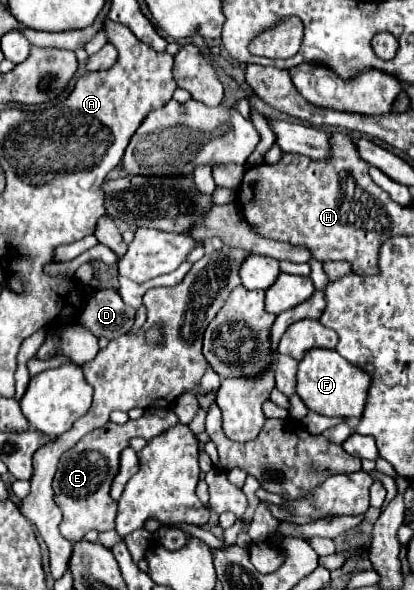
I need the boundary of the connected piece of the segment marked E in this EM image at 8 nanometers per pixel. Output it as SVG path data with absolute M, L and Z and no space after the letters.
M147 408L139 420L127 420L125 424L107 422L107 426L101 426L99 430L93 430L91 434L83 436L71 450L67 450L67 454L63 454L63 458L59 458L53 490L55 504L63 512L61 534L67 540L79 542L89 530L105 532L115 528L117 502L111 498L109 490L115 472L119 472L121 450L125 450L129 446L129 440L135 436L151 440L175 424L179 424L179 418L171 408Z

